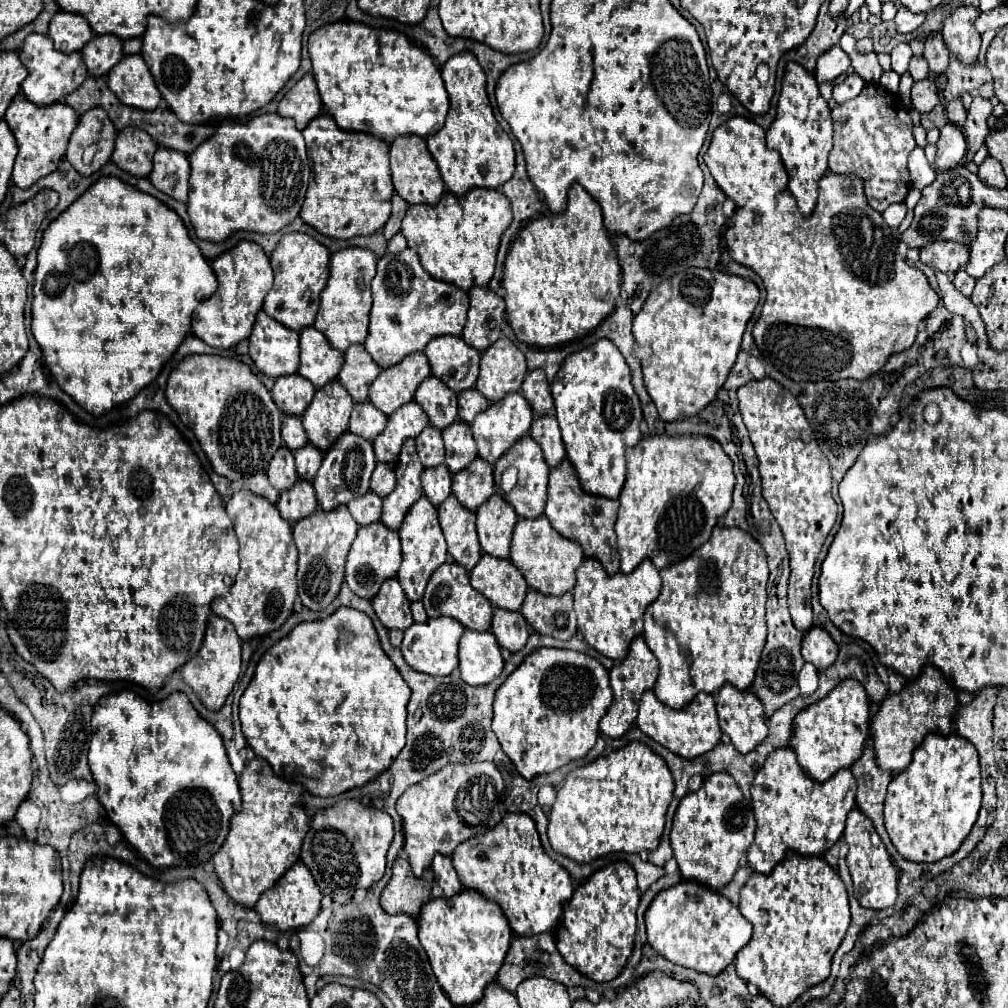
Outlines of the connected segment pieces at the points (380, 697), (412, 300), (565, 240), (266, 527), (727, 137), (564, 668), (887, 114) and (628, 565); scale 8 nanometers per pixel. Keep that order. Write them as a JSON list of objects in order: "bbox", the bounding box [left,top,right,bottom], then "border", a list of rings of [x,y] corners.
[{"bbox":[239,606,409,796],"border":[[[341,606],[323,620],[297,624],[289,636],[263,654],[241,696],[239,718],[249,746],[271,764],[277,776],[301,784],[315,796],[337,796],[373,780],[403,750],[409,696],[409,686],[381,650],[375,626],[367,614]]]},{"bbox":[365,248,469,368],"border":[[[405,248],[399,254],[381,256],[377,262],[377,276],[371,286],[373,308],[365,348],[381,368],[397,364],[411,352],[421,352],[435,336],[461,336],[469,308],[465,292],[427,274],[415,250]]]},{"bbox":[503,186,621,348],"border":[[[571,186],[565,212],[535,218],[517,234],[503,264],[503,288],[509,326],[521,342],[533,346],[551,348],[581,338],[613,312],[621,290],[621,266],[609,240],[609,232],[603,226],[601,208],[583,190],[583,186]]]},{"bbox":[211,490,298,640],"border":[[[251,490],[235,492],[227,502],[227,514],[233,520],[241,550],[241,570],[231,590],[211,602],[213,614],[233,622],[241,640],[265,636],[283,626],[293,612],[297,597],[298,550],[293,542],[291,526],[281,518],[275,504]]]},{"bbox":[703,116,787,214],"border":[[[735,116],[723,122],[711,138],[709,150],[703,156],[717,186],[737,206],[749,208],[755,214],[767,214],[775,208],[775,194],[787,188],[787,172],[777,154],[765,146],[765,130],[747,118]]]},{"bbox":[493,648,613,780],"border":[[[537,648],[497,688],[493,732],[527,780],[583,758],[599,736],[599,720],[613,700],[609,672],[595,658],[567,648]]]},{"bbox":[829,86,915,212],"border":[[[865,86],[861,94],[847,104],[837,104],[831,112],[833,116],[833,150],[829,154],[829,170],[837,174],[855,174],[865,182],[865,198],[871,208],[883,212],[893,202],[903,202],[909,188],[911,178],[907,170],[907,156],[915,148],[913,138],[913,124],[909,112],[897,104],[897,100],[887,94],[879,92],[875,86]]]},{"bbox":[617,434,735,574],"border":[[[653,434],[641,438],[637,446],[627,448],[627,478],[625,486],[619,496],[619,514],[617,514],[617,550],[621,556],[621,572],[629,574],[637,568],[643,558],[649,558],[657,570],[665,568],[667,564],[679,562],[687,558],[693,550],[697,550],[709,534],[719,518],[731,506],[731,494],[735,486],[733,462],[723,452],[721,444],[709,436],[695,436],[695,434]]]}]

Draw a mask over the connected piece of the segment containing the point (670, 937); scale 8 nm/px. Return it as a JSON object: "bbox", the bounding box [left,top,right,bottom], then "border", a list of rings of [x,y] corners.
{"bbox":[645,880,753,974],"border":[[[681,880],[679,884],[661,890],[645,912],[645,926],[647,942],[653,950],[673,964],[705,974],[719,974],[725,970],[753,936],[753,926],[743,918],[737,906],[717,890],[695,880]]]}

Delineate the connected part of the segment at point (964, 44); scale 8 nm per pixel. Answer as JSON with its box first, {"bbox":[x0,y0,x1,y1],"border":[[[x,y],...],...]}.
{"bbox":[941,6,981,66],"border":[[[971,6],[959,8],[951,14],[951,18],[945,20],[945,26],[941,30],[945,46],[957,56],[957,60],[963,66],[975,64],[977,56],[979,56],[981,36],[973,28],[973,22],[977,16],[979,16],[979,12]]]}

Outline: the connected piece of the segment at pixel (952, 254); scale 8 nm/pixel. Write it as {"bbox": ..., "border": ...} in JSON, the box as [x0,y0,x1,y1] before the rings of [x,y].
{"bbox":[919,242,969,274],"border":[[[933,242],[921,248],[919,256],[921,256],[921,262],[931,266],[933,270],[955,274],[969,260],[969,250],[959,242]]]}

